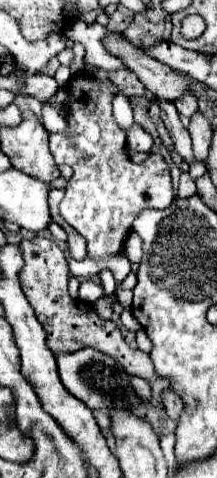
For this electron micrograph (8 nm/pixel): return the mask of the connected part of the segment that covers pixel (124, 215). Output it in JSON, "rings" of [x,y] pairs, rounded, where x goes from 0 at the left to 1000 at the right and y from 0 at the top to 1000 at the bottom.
{"rings":[[[359,155],[323,167],[313,213],[295,218],[313,238],[313,276],[230,280],[230,318],[258,343],[323,343],[341,364],[304,389],[304,410],[276,423],[276,452],[406,502],[406,540],[470,544],[562,531],[562,506],[608,481],[618,456],[673,435],[774,435],[802,423],[802,397],[783,381],[774,343],[737,322],[691,322],[664,343],[618,343],[581,318],[581,276],[544,268],[516,247],[516,205],[544,197],[544,184],[507,172],[461,176],[406,155]]]}

